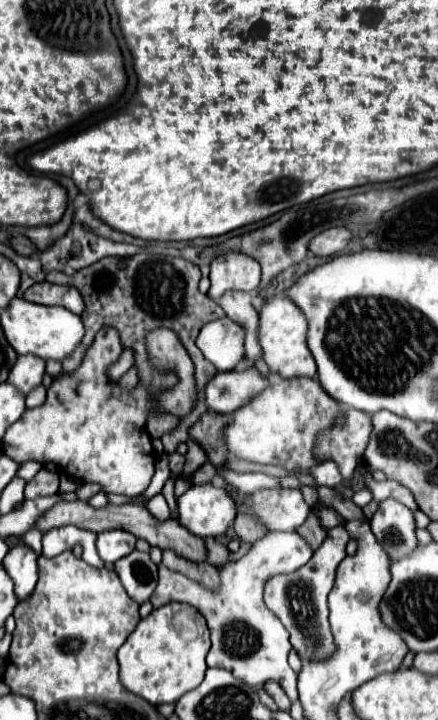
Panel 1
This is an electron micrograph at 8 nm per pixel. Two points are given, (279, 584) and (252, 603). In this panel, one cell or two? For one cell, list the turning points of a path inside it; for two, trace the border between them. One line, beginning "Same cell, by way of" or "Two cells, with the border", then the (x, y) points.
Two cells, with the border (279, 619), (264, 603), (263, 594), (266, 581), (277, 574), (294, 573), (296, 569), (301, 567)

